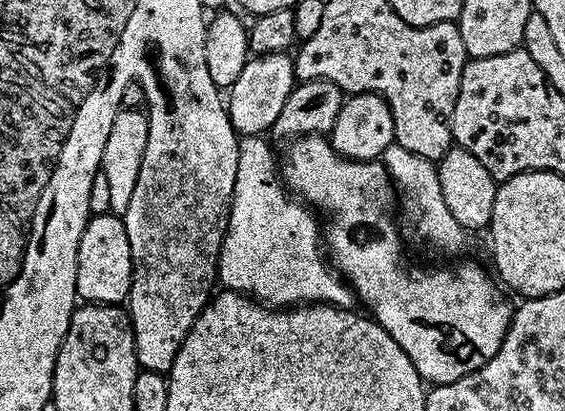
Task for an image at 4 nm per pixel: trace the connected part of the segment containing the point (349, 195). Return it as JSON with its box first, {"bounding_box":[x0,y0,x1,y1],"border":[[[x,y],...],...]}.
{"bounding_box":[281,134,513,386],"border":[[[323,134],[300,135],[298,138],[290,141],[289,147],[291,147],[291,149],[287,152],[287,161],[285,161],[284,164],[282,161],[281,164],[281,176],[285,181],[286,187],[290,189],[300,201],[310,205],[312,209],[318,210],[320,213],[322,213],[321,211],[331,212],[331,217],[328,218],[327,224],[325,220],[325,252],[329,257],[331,267],[351,285],[351,290],[355,293],[358,303],[360,305],[364,304],[364,306],[368,308],[364,309],[394,338],[397,342],[397,346],[401,346],[401,350],[405,350],[405,354],[409,354],[409,358],[413,362],[417,374],[423,377],[428,385],[434,386],[436,384],[457,382],[457,378],[461,378],[465,374],[469,374],[473,370],[485,366],[489,362],[489,358],[493,358],[493,354],[497,354],[497,350],[501,350],[501,342],[509,330],[511,317],[513,315],[513,304],[510,304],[510,302],[503,297],[504,289],[496,283],[492,273],[490,271],[487,273],[481,265],[474,264],[471,260],[463,260],[460,264],[447,264],[444,268],[415,268],[411,272],[410,266],[407,265],[406,258],[403,257],[403,240],[399,237],[398,230],[395,229],[394,218],[391,217],[391,211],[394,210],[395,204],[397,208],[397,189],[390,174],[387,173],[386,166],[379,160],[347,159],[346,156],[336,152],[330,139]]]}

